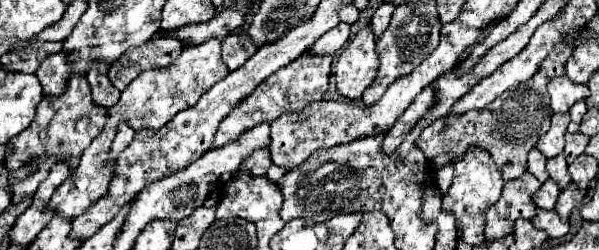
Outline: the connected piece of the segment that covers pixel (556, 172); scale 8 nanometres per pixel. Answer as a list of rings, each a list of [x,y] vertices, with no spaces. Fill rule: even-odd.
[[[557,155],[553,159],[547,159],[547,171],[551,175],[553,181],[559,183],[561,189],[565,189],[571,183],[571,175],[567,171],[567,163],[565,163],[565,155]]]

